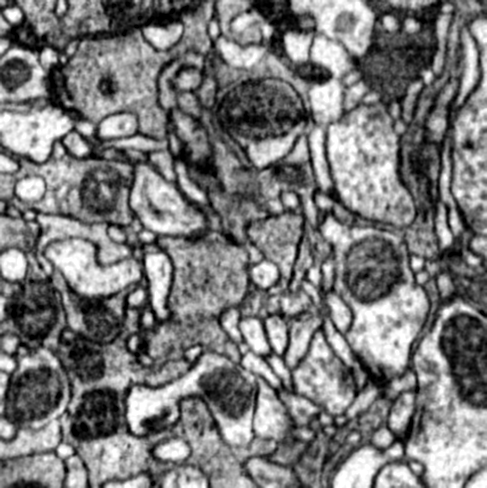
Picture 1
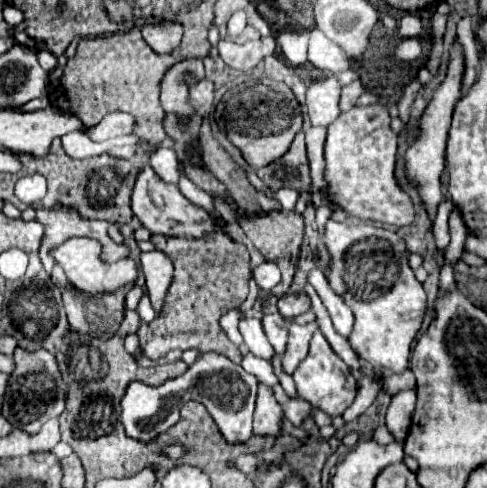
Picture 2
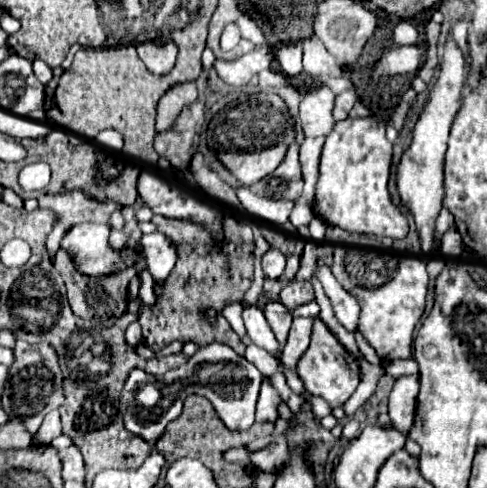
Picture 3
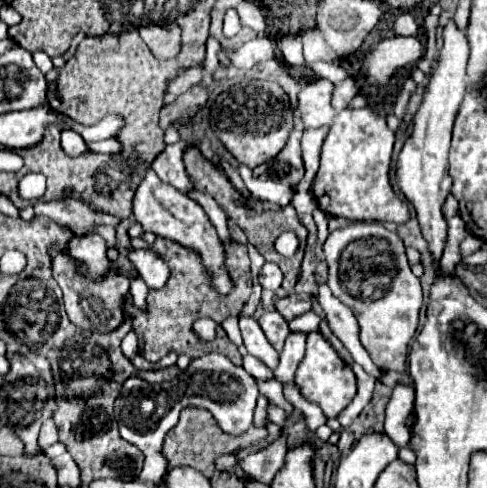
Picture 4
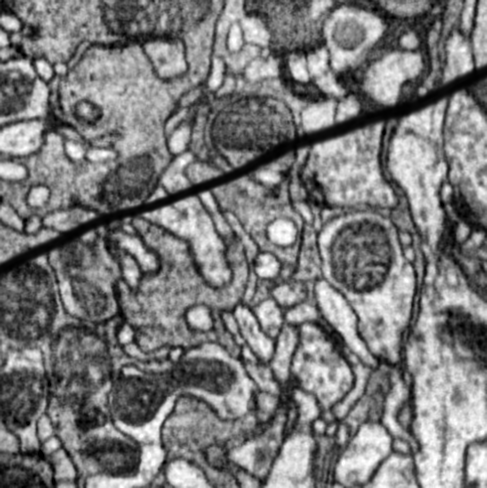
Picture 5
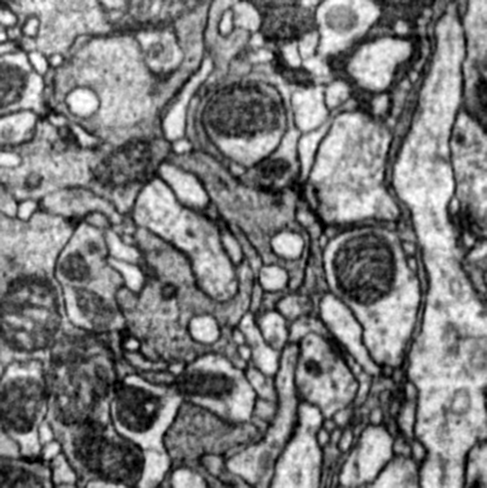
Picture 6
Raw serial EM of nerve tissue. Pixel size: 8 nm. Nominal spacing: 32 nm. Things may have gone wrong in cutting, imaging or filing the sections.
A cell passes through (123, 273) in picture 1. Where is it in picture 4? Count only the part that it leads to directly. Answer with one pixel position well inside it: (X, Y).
(90, 251)

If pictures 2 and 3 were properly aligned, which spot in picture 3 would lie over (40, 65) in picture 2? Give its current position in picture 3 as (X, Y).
(37, 75)

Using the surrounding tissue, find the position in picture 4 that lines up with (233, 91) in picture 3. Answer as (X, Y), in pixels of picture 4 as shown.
(238, 75)

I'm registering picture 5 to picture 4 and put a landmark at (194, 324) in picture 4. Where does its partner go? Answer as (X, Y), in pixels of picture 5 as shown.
(189, 313)

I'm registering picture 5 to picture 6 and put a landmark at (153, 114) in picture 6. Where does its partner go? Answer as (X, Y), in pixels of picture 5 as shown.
(158, 126)

